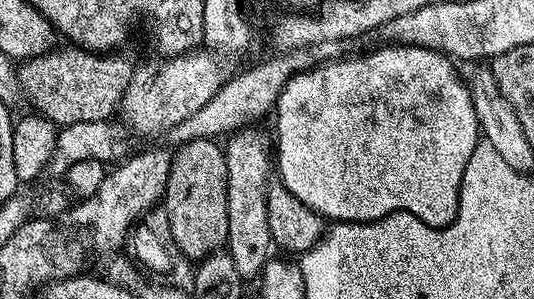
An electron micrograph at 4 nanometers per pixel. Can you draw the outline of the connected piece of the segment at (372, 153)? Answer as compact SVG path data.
M388 44L378 46L375 52L370 52L367 56L358 56L355 60L338 60L335 64L326 64L323 68L318 66L291 77L282 87L276 105L276 117L278 116L276 172L277 175L278 172L282 175L281 187L287 188L297 200L304 202L304 206L308 206L330 222L372 224L394 212L407 212L412 214L415 220L422 220L428 226L447 228L458 217L458 195L462 193L462 179L471 167L470 159L478 148L478 140L480 144L474 96L462 85L454 67L456 64L451 57L444 56L436 50L428 50L415 44Z

